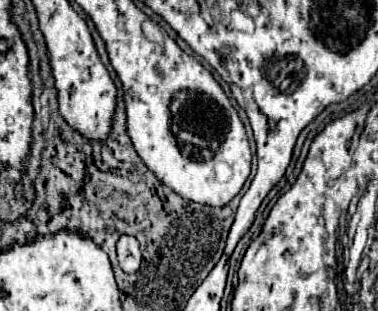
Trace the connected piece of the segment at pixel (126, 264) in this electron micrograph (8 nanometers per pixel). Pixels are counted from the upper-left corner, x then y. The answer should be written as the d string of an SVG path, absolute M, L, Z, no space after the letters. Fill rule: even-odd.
M122 234L120 240L118 240L118 244L116 244L116 248L118 248L120 268L126 274L134 274L140 268L140 262L142 262L142 254L140 254L140 246L138 246L136 236Z

